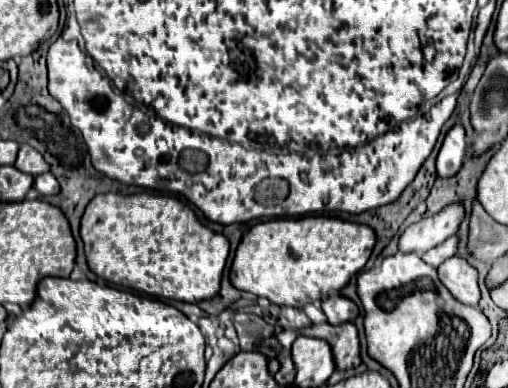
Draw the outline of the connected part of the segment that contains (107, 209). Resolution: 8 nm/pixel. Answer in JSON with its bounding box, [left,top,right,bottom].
[80,191,230,303]

